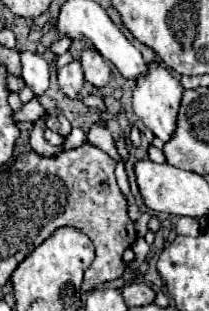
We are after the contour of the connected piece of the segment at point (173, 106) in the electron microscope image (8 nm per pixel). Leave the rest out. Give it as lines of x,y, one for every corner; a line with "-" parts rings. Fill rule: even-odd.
147,62
147,74
137,78
137,86
133,90
133,110
143,120
143,124
165,142
173,134
173,124
177,122
177,108
181,104
181,96
183,88
177,76
159,62

